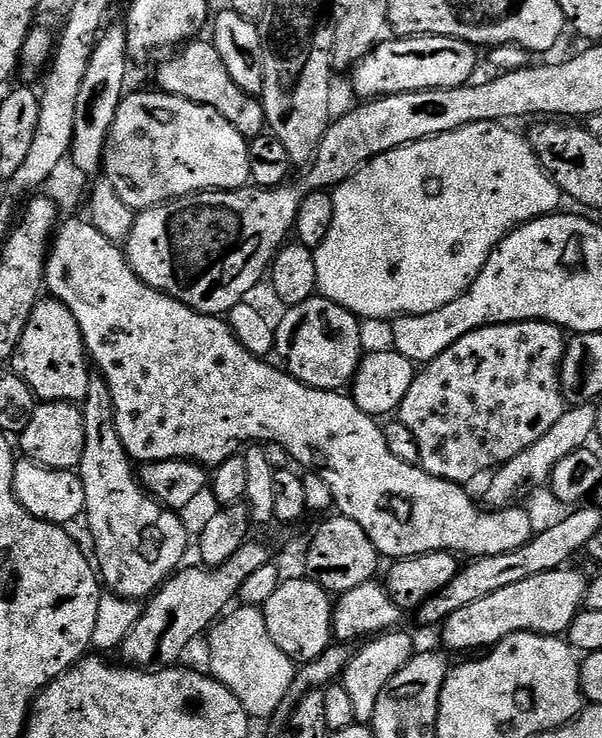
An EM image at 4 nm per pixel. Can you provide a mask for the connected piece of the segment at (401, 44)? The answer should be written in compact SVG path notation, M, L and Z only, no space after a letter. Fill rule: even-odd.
M401 36L385 38L372 51L360 59L360 63L351 69L352 88L360 98L392 96L395 92L413 92L427 88L457 88L469 83L476 72L477 49L458 38L449 36Z

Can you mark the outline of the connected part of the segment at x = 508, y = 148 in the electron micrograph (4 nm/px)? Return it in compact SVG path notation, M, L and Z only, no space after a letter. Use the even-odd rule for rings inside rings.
M487 120L471 124L465 128L459 128L453 132L447 132L441 136L431 136L429 140L419 140L413 144L407 144L401 148L390 150L378 158L374 158L369 164L356 169L349 180L343 180L336 185L332 192L334 202L334 222L330 222L330 234L326 234L326 242L322 242L315 248L316 266L318 268L318 282L316 287L319 295L326 297L330 302L350 310L361 321L385 320L391 321L397 316L417 316L418 314L430 314L430 310L438 310L454 298L458 298L482 274L482 266L490 258L504 237L508 236L515 228L522 224L528 224L540 216L555 213L562 201L562 193L556 183L548 177L544 167L540 165L539 158L534 154L532 145L523 135L511 132L511 127L500 122Z

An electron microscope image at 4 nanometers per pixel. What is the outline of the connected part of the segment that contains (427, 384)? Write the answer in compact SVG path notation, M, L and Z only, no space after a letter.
M544 320L486 326L466 334L466 338L458 338L450 350L423 365L398 409L398 419L414 434L414 442L418 442L419 467L434 478L468 486L475 476L491 473L534 446L566 411L560 388L560 360L565 343L564 329Z

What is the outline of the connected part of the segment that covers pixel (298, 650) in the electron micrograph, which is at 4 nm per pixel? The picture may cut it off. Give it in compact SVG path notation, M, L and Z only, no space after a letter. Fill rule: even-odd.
M301 578L301 580L285 579L274 590L274 595L270 602L263 606L264 617L266 618L266 630L270 630L270 638L274 638L274 643L282 654L286 654L290 659L295 660L297 665L308 664L318 654L322 654L326 649L331 648L334 643L332 634L332 609L334 607L333 597L320 584L315 584L313 580Z

